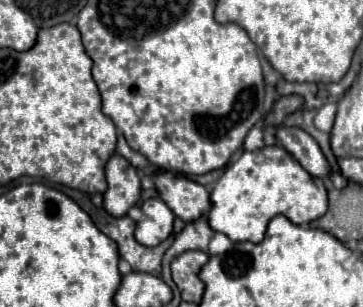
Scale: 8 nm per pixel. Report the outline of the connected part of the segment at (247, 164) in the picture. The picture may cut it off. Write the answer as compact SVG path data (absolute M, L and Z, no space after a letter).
M275 145L275 147L265 147L265 153L243 151L241 157L225 169L225 173L219 177L211 193L211 209L209 209L207 219L209 219L209 225L213 225L213 231L225 233L233 243L239 243L239 241L261 243L267 223L275 215L285 215L295 225L309 225L311 221L325 215L325 211L327 211L327 191L325 191L323 181L319 179L319 187L317 187L315 177L309 175L287 149L283 149L281 145Z

